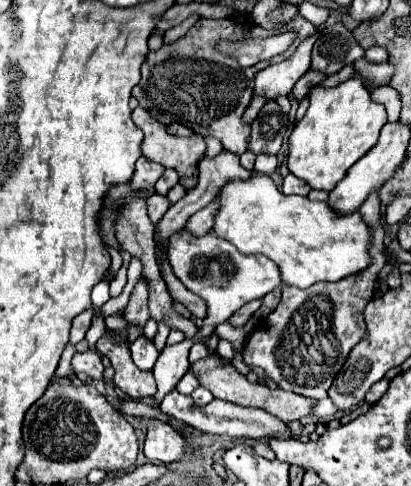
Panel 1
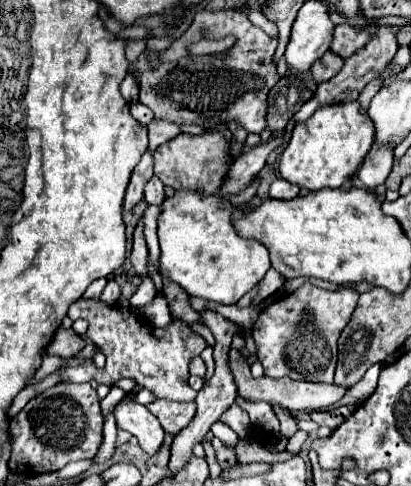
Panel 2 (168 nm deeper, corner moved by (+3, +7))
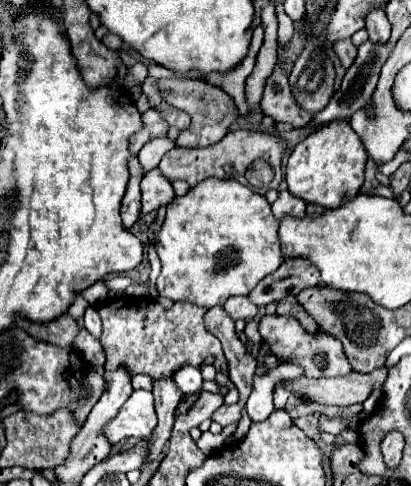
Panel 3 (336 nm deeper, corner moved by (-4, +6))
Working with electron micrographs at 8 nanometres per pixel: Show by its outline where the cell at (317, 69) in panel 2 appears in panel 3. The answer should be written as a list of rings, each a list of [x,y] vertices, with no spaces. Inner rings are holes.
[[[346,38],[346,40],[338,40],[338,42],[334,44],[334,50],[336,50],[336,54],[338,54],[338,58],[340,58],[340,62],[342,62],[344,68],[350,68],[352,62],[356,60],[356,52],[358,52],[358,48],[352,44],[350,38]]]

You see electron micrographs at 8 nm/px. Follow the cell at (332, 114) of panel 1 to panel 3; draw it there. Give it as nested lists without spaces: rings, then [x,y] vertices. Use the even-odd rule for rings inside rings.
[[[330,122],[292,150],[286,166],[288,192],[302,198],[306,204],[318,204],[324,210],[332,210],[360,192],[364,182],[364,164],[366,150],[360,136],[350,128],[348,122]]]

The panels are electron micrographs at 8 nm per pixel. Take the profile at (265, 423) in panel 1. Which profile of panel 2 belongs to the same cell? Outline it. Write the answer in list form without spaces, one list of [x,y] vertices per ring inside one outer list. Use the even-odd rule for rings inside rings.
[[[79,299],[71,305],[69,309],[69,317],[75,319],[87,319],[89,321],[89,329],[87,329],[87,337],[91,341],[95,341],[95,345],[101,349],[101,353],[105,355],[107,363],[105,369],[99,371],[91,361],[87,361],[83,367],[69,367],[69,369],[61,369],[55,371],[47,377],[43,377],[41,381],[25,387],[15,399],[13,405],[9,409],[9,415],[15,417],[23,405],[37,393],[53,387],[59,381],[71,381],[71,383],[85,383],[89,379],[95,379],[97,383],[105,383],[105,385],[113,385],[117,379],[133,379],[139,387],[149,389],[157,399],[167,399],[167,401],[183,401],[189,403],[195,399],[195,391],[191,391],[187,379],[189,379],[189,361],[193,357],[197,357],[203,349],[205,349],[205,339],[193,331],[189,331],[189,325],[183,321],[173,321],[167,329],[157,329],[153,325],[149,325],[149,321],[145,321],[143,317],[135,317],[133,313],[119,313],[117,307],[109,307],[103,301],[87,301],[87,299]]]

